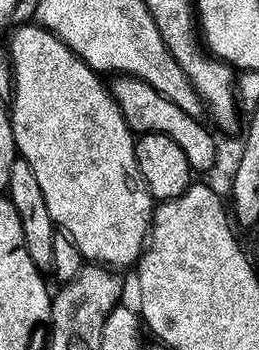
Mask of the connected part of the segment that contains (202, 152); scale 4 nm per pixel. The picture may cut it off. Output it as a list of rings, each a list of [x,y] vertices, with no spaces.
[[[115,75],[114,81],[109,81],[108,87],[114,101],[120,106],[131,132],[141,134],[155,132],[164,134],[184,150],[184,158],[188,158],[191,173],[206,172],[214,164],[214,136],[201,124],[197,116],[189,116],[148,82],[133,75]]]

